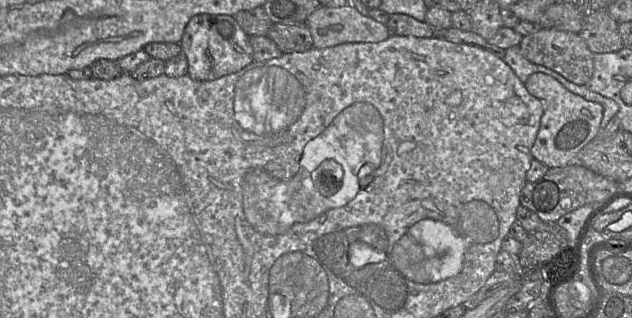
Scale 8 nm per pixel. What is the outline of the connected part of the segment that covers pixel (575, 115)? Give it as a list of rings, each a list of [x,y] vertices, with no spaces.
[[[544,73],[530,75],[524,86],[543,105],[540,127],[531,149],[532,158],[549,168],[573,163],[577,153],[601,130],[603,106],[570,92],[555,78]]]

